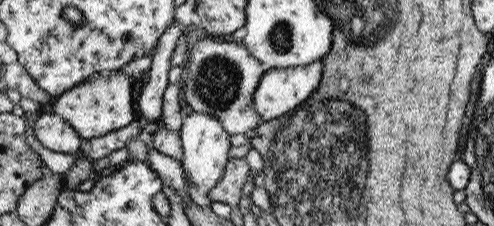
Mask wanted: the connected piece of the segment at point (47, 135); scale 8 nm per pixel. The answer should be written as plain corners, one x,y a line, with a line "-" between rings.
44,113
35,122
35,133
46,148
78,155
82,153
85,138
72,123
58,113

